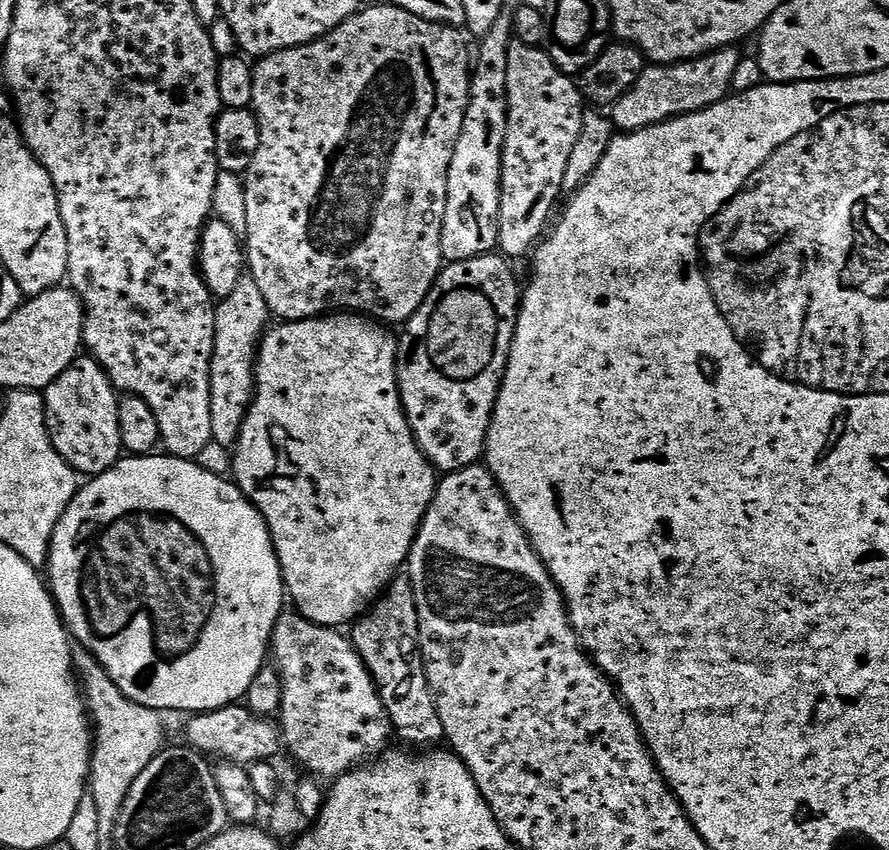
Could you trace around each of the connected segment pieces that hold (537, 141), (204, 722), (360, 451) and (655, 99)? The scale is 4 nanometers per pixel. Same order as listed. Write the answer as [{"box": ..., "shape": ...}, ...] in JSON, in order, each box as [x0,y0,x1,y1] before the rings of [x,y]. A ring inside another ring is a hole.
[{"box":[498,42,586,258],"shape":[[[513,42],[510,46],[506,66],[506,94],[508,95],[508,129],[502,154],[498,248],[505,257],[513,258],[512,256],[524,256],[528,251],[529,255],[541,243],[557,211],[556,203],[560,198],[562,199],[562,178],[565,177],[566,164],[582,132],[586,101],[580,93],[579,83],[573,77],[567,76],[551,60],[543,47],[535,48],[519,42]]]},{"box":[186,704,283,766],"shape":[[[235,704],[235,705],[228,705],[224,708],[218,708],[212,712],[208,712],[208,713],[197,713],[196,715],[193,715],[189,720],[191,720],[187,726],[186,726],[186,736],[188,738],[187,743],[196,749],[196,751],[211,756],[210,754],[214,754],[216,756],[220,756],[220,757],[216,757],[216,758],[223,758],[225,761],[231,762],[231,763],[237,763],[241,766],[248,766],[251,765],[253,763],[261,763],[261,762],[266,762],[272,759],[275,759],[276,755],[279,754],[279,752],[283,751],[283,733],[282,730],[280,728],[280,726],[275,722],[272,721],[271,719],[265,718],[265,717],[258,717],[256,716],[253,712],[249,711],[249,709],[242,704]]]},{"box":[231,314,438,629],"shape":[[[325,314],[317,316],[315,320],[293,320],[275,326],[265,331],[258,345],[256,386],[248,413],[242,422],[240,437],[234,445],[231,475],[236,487],[260,511],[268,524],[272,545],[276,547],[276,557],[280,560],[280,569],[284,575],[284,587],[291,603],[292,600],[296,603],[295,611],[312,624],[339,629],[344,626],[340,624],[351,625],[363,616],[405,567],[412,552],[412,543],[420,533],[420,524],[436,493],[438,473],[416,444],[416,439],[412,437],[412,427],[404,417],[400,387],[396,381],[396,340],[383,323],[363,314]]]},{"box":[610,47,742,133],"shape":[[[739,47],[720,48],[699,56],[697,60],[685,60],[678,64],[652,64],[634,82],[634,86],[610,108],[610,119],[621,133],[636,132],[655,124],[667,124],[678,116],[701,112],[714,106],[732,92],[732,79],[742,59]]]}]

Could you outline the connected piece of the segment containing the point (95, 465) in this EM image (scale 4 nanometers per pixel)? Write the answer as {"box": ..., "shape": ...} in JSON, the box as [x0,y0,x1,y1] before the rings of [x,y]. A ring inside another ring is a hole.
{"box":[43,355,121,477],"shape":[[[81,355],[52,385],[43,389],[44,418],[48,421],[48,436],[57,454],[81,477],[100,476],[121,459],[120,431],[118,430],[118,390],[110,382],[106,370],[91,356]]]}

